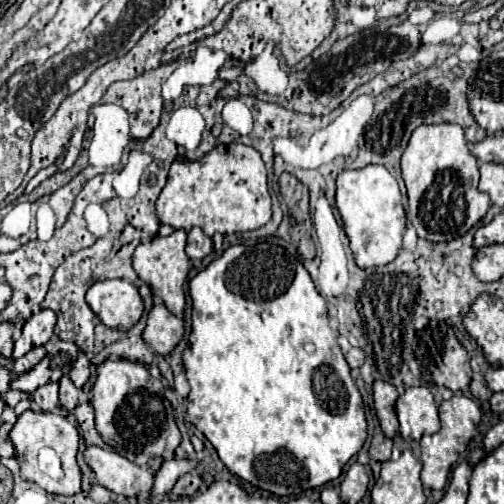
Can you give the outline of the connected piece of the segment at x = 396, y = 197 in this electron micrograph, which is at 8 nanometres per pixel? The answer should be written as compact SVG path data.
M368 164L358 170L342 170L336 182L336 206L350 240L354 260L360 268L390 264L400 248L406 228L402 194L396 178L382 164Z

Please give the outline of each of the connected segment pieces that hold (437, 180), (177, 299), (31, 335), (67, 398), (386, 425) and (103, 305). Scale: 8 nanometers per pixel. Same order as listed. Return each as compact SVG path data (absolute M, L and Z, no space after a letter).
M422 124L420 128L416 128L402 154L402 178L408 190L408 218L414 224L418 236L430 242L448 242L456 236L466 234L490 208L490 196L476 188L480 178L478 160L468 150L464 130L458 124Z
M174 230L170 236L154 236L148 244L138 244L132 254L132 266L140 276L140 280L144 280L150 286L152 294L162 298L166 308L178 318L184 316L184 306L186 306L184 280L190 272L190 262L184 252L184 246L186 246L186 232Z
M44 308L38 314L32 314L22 328L20 340L16 340L14 344L10 360L18 360L34 346L44 346L54 336L54 326L56 326L56 314L52 310Z
M68 376L60 378L60 404L66 410L74 410L78 404L78 390Z
M384 380L374 382L374 408L380 420L380 426L388 438L392 438L398 432L398 418L394 410L396 398L398 398L398 390L394 384Z
M126 280L94 282L86 292L86 302L102 324L120 332L136 324L144 312L138 288Z

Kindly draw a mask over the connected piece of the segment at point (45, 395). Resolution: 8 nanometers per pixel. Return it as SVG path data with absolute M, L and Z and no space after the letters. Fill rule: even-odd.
M58 382L40 386L40 388L32 394L32 400L34 400L34 402L40 406L40 410L44 410L44 412L54 412L54 410L58 410Z

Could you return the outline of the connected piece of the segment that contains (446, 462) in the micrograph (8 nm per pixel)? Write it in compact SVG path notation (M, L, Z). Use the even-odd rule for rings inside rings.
M454 394L450 400L444 400L440 404L440 424L442 428L436 434L424 436L420 440L420 452L422 452L422 484L430 490L442 490L448 484L448 476L452 470L452 464L466 454L470 440L478 434L478 422L480 422L480 408L476 400L466 398L462 394Z

